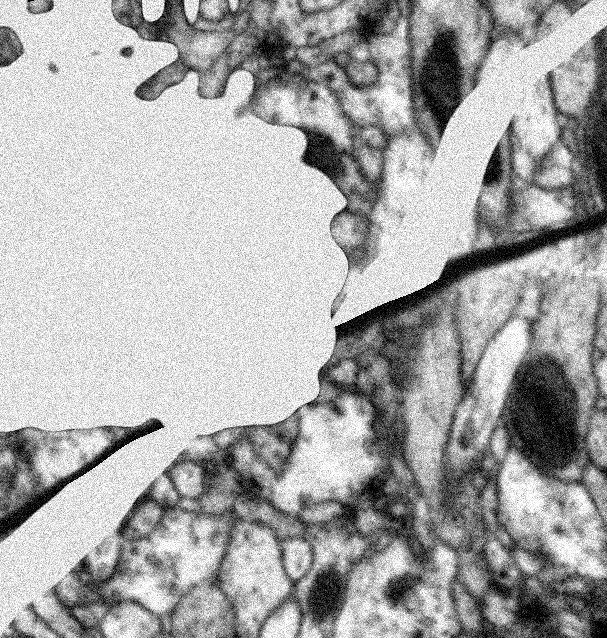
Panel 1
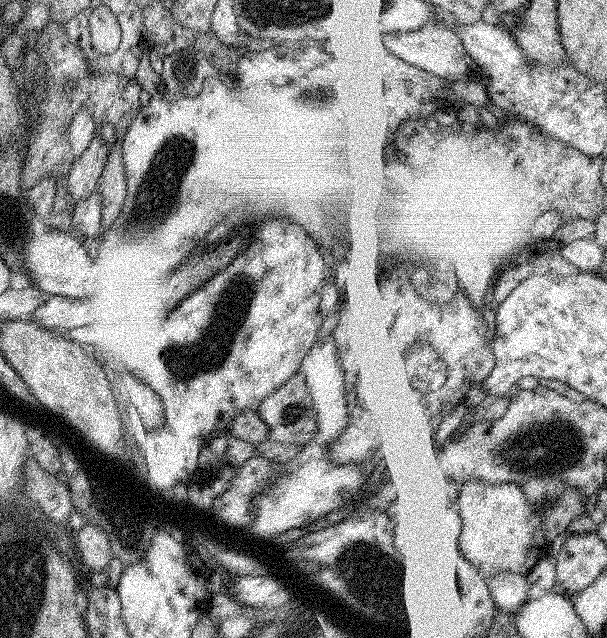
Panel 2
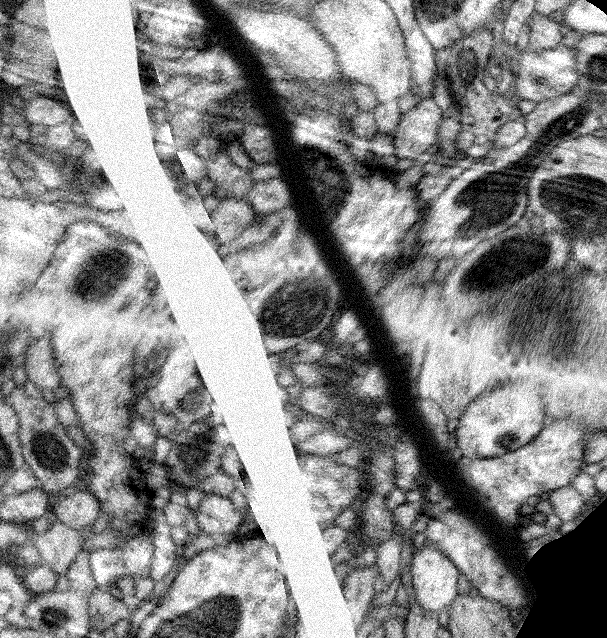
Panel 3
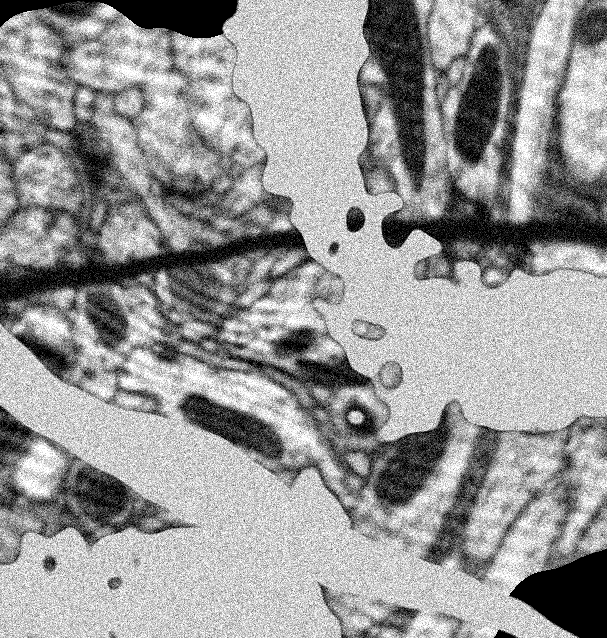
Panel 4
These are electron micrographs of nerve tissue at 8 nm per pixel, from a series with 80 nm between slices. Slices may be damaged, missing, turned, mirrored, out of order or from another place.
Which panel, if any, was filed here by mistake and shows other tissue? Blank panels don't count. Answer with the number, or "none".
3

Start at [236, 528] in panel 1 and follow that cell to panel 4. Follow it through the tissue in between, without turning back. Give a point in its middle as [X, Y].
[452, 22]

